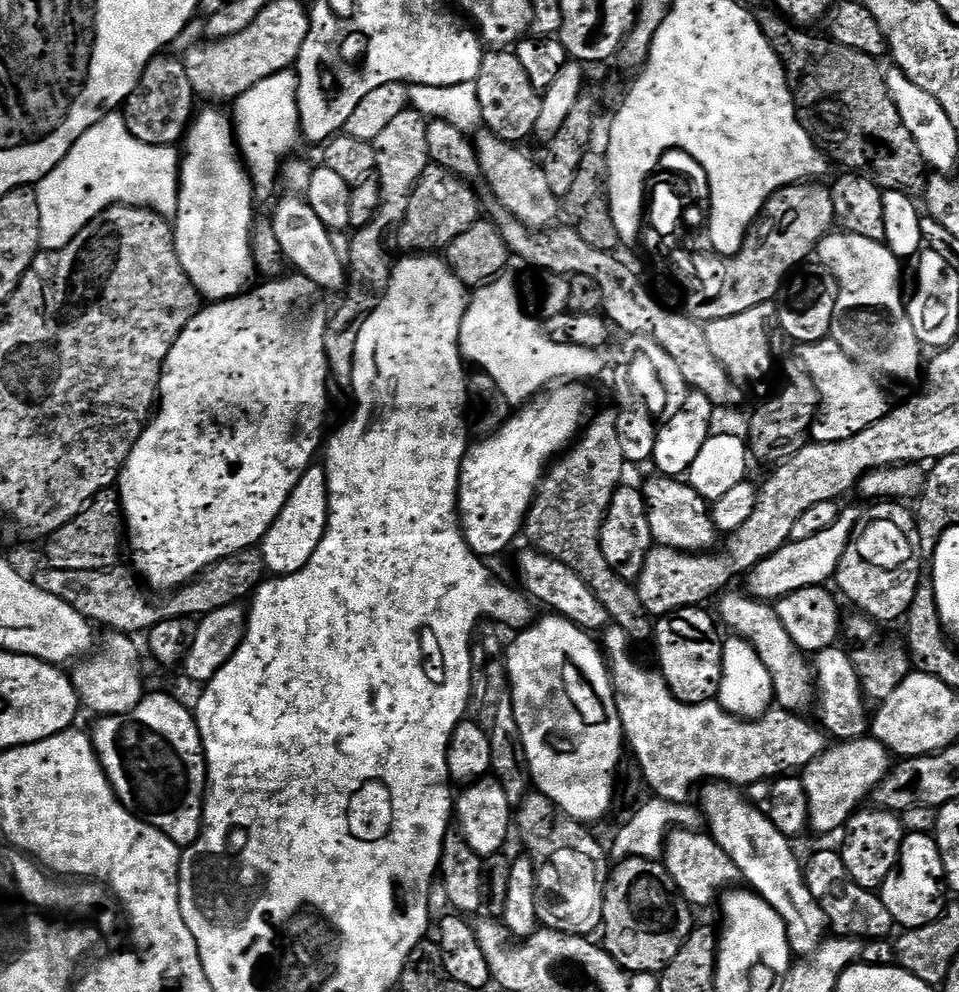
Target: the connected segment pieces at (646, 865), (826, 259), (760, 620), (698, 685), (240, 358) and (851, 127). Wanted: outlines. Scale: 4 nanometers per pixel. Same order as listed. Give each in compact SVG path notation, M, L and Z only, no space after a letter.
M625 856L612 865L604 882L602 947L629 974L659 974L688 936L689 932L684 928L684 911L690 905L680 897L679 890L659 859Z
M832 230L822 237L814 251L815 259L820 259L829 268L827 271L831 279L838 285L834 292L836 305L830 339L838 342L838 346L842 346L842 350L850 354L850 358L854 358L881 377L893 376L896 380L916 380L920 376L921 379L922 345L918 334L914 334L914 326L910 326L905 293L900 293L900 264L896 261L897 253L879 239L871 240L870 237L859 236L858 233L856 230Z
M729 591L727 594L721 595L720 600L720 616L718 612L718 620L725 629L729 628L729 633L735 634L739 639L745 640L751 644L758 658L762 660L762 666L766 666L766 670L770 672L772 679L772 690L774 693L774 700L777 705L785 712L795 712L797 714L803 713L803 708L813 707L814 697L817 695L816 681L814 679L814 668L810 663L809 657L800 651L796 643L792 641L790 636L786 634L786 628L782 626L782 622L776 614L775 607L771 603L754 600L747 595Z
M704 606L680 608L659 617L654 624L654 645L656 656L660 659L658 671L674 698L683 704L716 700L720 694L724 640L713 613L711 616L706 609Z
M268 283L272 284L264 284L256 289L253 287L231 300L209 303L209 308L201 307L188 321L175 340L174 350L169 351L164 360L158 389L158 411L147 421L144 431L136 439L136 445L130 450L123 468L120 469L118 495L120 511L126 525L126 548L127 551L128 548L132 551L132 564L136 567L137 574L150 587L157 588L160 594L183 588L197 579L211 564L217 564L227 556L255 549L278 518L282 506L286 506L302 474L315 461L312 459L315 458L316 451L317 456L321 451L320 435L324 432L324 415L328 412L328 380L330 381L327 354L324 352L324 330L329 317L326 312L324 314L324 304L320 301L321 293L315 284Z
M768 6L761 12L757 11L755 17L788 76L788 85L796 103L796 117L817 145L835 163L837 160L844 164L840 166L845 169L869 176L884 192L923 193L926 181L924 159L918 150L918 142L914 142L910 130L906 130L898 114L898 106L894 106L894 98L890 98L890 90L884 81L885 69L876 65L879 64L877 57L862 54L862 50L850 50L850 46L842 46L827 35L815 36L812 33L815 31L805 30L789 22L779 11Z

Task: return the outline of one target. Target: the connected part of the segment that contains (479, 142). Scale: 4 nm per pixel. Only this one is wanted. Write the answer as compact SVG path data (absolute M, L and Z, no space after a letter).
M480 130L475 133L474 147L476 158L480 162L483 179L494 190L500 206L515 216L525 227L542 230L549 227L560 214L560 200L551 186L551 177L544 172L539 163L536 164L523 152L523 147L508 143L492 132Z

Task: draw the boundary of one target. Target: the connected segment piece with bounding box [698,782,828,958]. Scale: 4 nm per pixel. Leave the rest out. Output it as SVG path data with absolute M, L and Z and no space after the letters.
M708 782L699 792L698 807L708 835L718 842L718 846L722 846L722 850L726 850L726 854L730 854L730 862L738 866L743 883L748 883L745 885L761 896L778 914L778 918L782 918L793 953L803 958L813 952L825 939L828 919L814 894L810 894L808 883L804 880L802 860L792 849L793 841L781 834L767 811L753 803L739 787Z

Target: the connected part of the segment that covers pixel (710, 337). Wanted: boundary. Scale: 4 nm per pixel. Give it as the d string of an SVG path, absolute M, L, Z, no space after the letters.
M775 303L742 308L730 318L709 320L704 324L710 354L718 358L724 369L732 375L737 385L756 384L772 372L772 359L776 356L776 336L781 335Z

